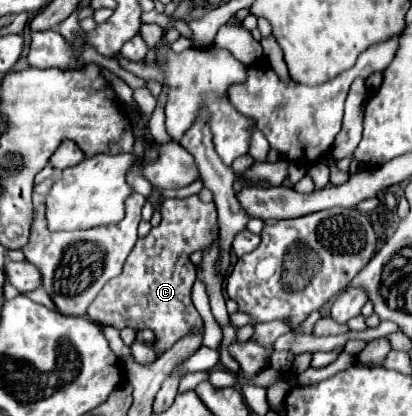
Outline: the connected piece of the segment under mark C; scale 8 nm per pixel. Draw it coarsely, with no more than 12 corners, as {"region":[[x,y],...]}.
{"region":[[165,199],[87,317],[151,329],[167,351],[203,327],[189,255],[215,243],[215,203]]}

